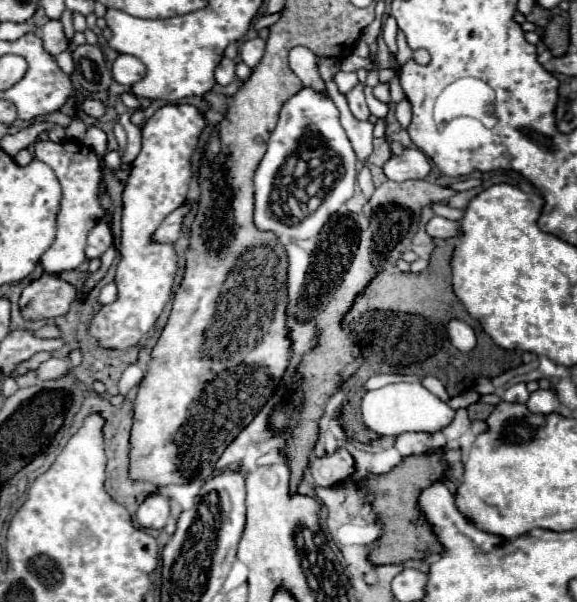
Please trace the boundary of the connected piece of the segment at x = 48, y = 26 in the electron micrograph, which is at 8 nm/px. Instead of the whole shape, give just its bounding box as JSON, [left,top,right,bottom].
[41,21,67,57]

